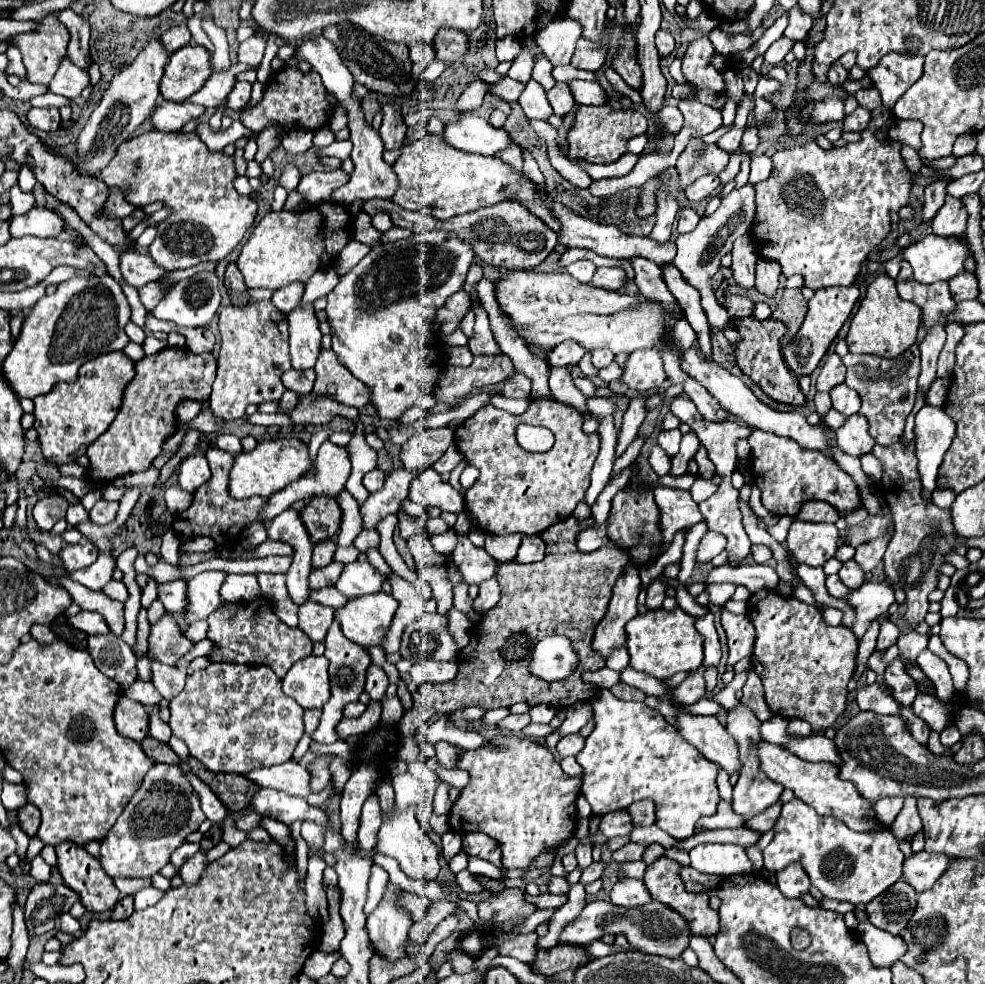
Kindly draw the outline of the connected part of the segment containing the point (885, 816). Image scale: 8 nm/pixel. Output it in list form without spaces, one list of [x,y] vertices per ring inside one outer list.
[[[902,797],[882,798],[876,802],[876,814],[882,822],[892,824],[894,818],[898,816],[898,812],[902,810],[902,804],[904,804],[904,798]]]

